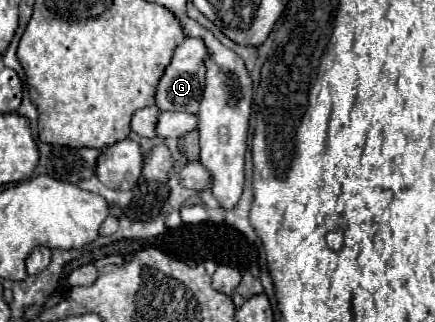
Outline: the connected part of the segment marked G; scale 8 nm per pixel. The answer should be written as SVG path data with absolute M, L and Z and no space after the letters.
M186 37L182 45L176 47L174 57L166 67L164 75L160 77L160 83L156 89L156 107L160 111L184 111L194 115L198 113L198 105L204 89L204 73L206 73L204 61L206 61L206 45L202 45L202 41Z

